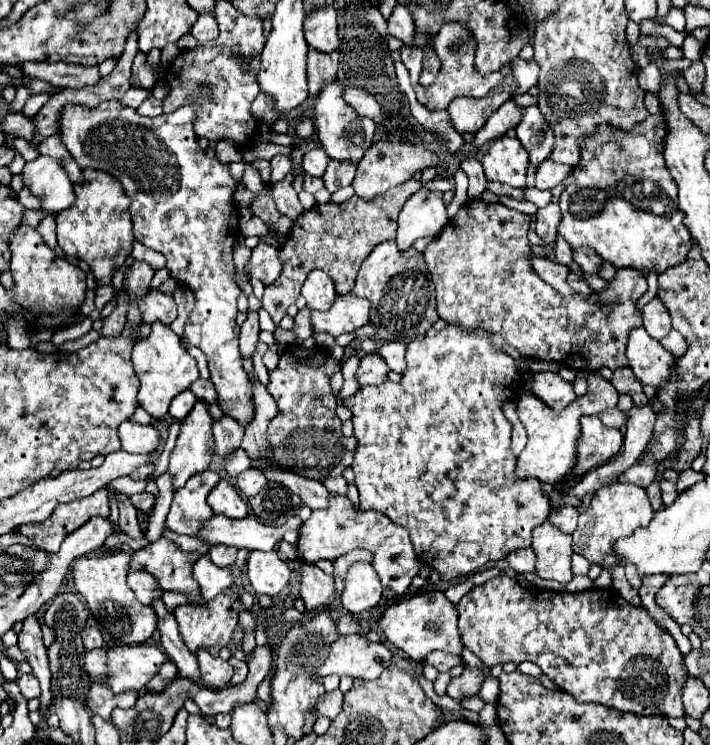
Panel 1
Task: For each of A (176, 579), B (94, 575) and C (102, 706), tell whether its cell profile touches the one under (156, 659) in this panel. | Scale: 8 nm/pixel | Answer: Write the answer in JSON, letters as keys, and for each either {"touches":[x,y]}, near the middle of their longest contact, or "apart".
{"A":"apart","B":{"touches":[138,644]},"C":{"touches":[118,693]}}

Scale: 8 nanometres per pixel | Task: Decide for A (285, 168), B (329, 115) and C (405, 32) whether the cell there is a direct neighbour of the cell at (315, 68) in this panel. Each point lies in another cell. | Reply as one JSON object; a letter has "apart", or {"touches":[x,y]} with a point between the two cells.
{"A":"apart","B":{"touches":[323,86]},"C":"apart"}

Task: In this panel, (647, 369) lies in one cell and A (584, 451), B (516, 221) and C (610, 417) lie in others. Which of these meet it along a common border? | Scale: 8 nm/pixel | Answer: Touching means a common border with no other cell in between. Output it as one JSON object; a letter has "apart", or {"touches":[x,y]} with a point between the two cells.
{"A":"apart","B":{"touches":[627,344]},"C":"apart"}

